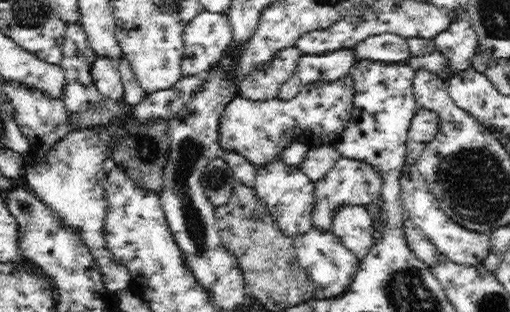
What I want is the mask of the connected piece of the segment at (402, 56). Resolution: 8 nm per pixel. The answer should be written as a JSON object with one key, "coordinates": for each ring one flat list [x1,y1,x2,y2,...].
{"coordinates":[[390,33,368,36,352,49,359,60,407,62,411,56,407,39]]}

